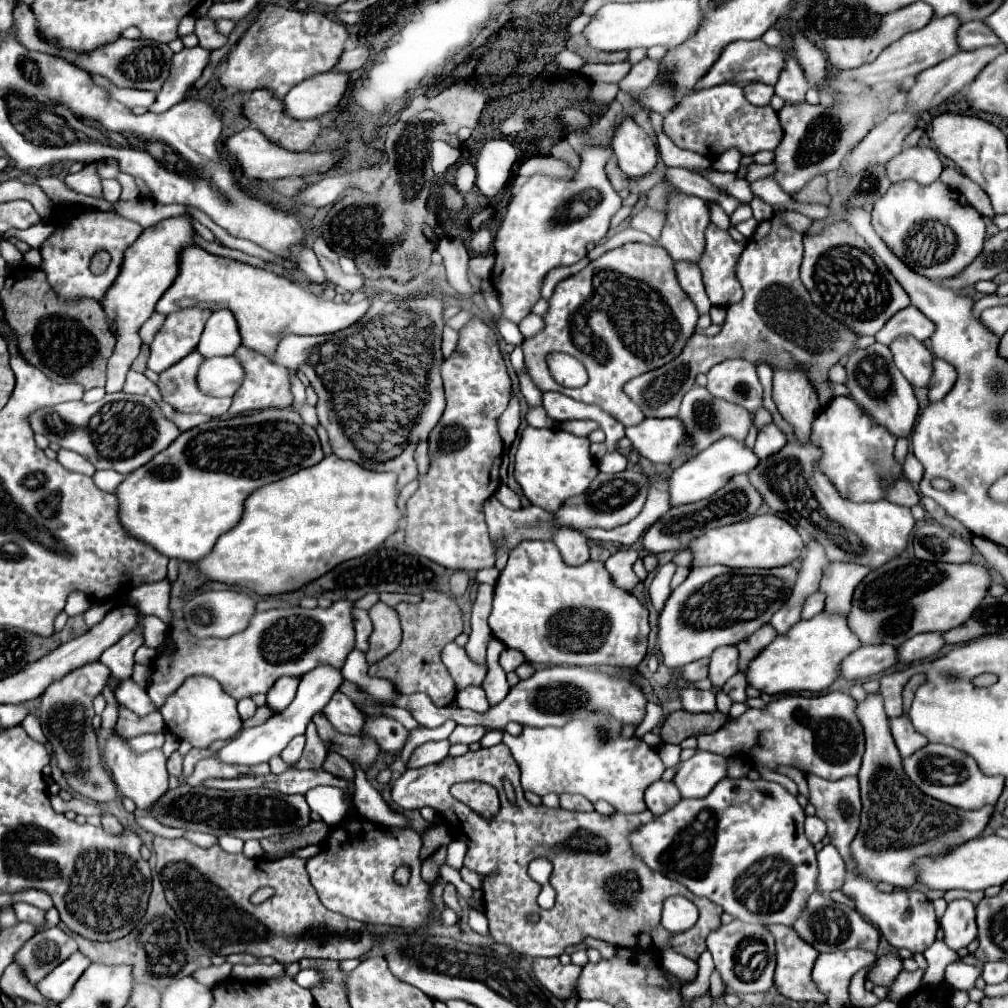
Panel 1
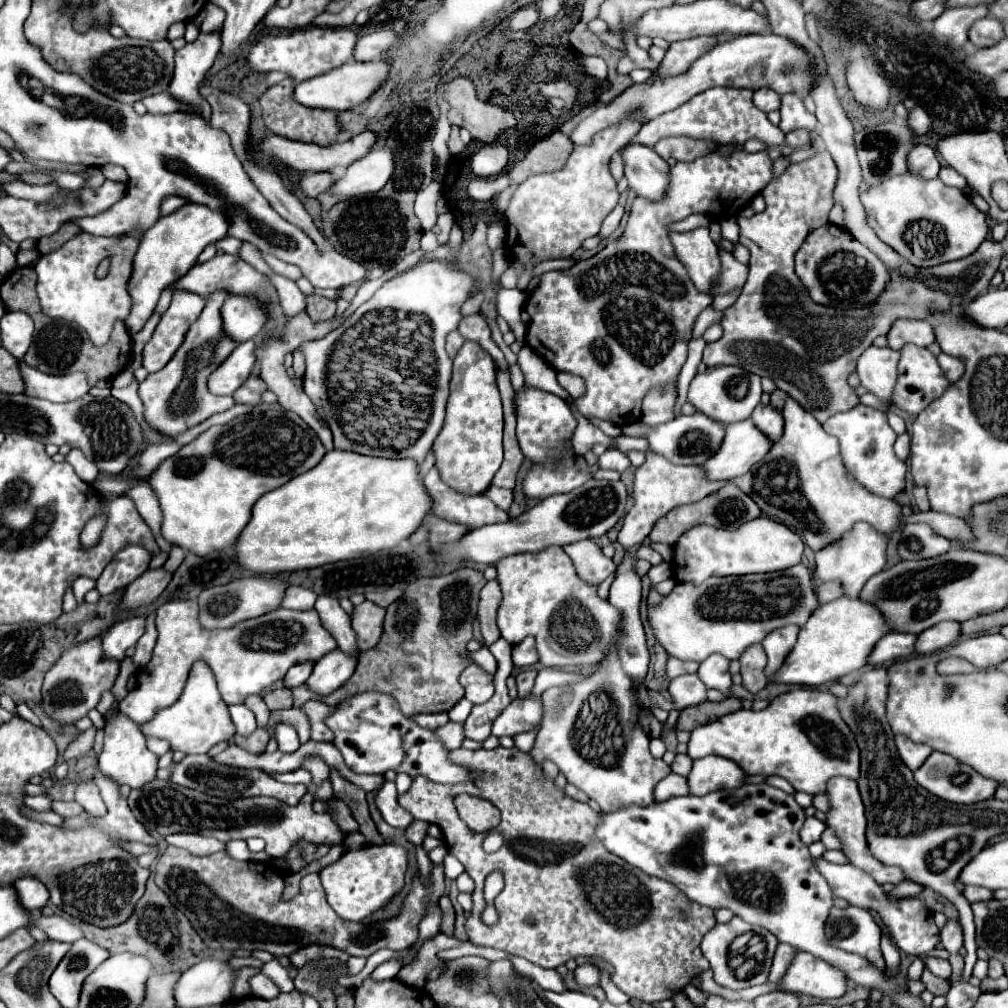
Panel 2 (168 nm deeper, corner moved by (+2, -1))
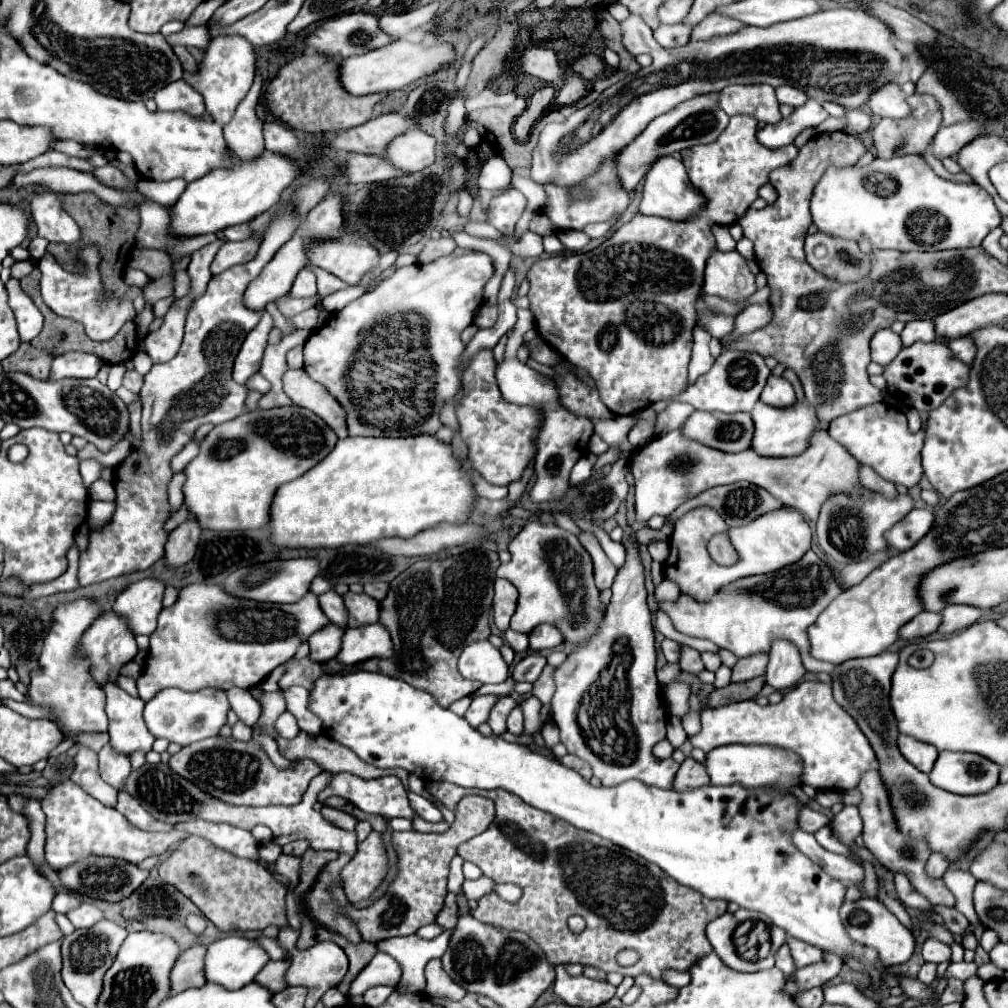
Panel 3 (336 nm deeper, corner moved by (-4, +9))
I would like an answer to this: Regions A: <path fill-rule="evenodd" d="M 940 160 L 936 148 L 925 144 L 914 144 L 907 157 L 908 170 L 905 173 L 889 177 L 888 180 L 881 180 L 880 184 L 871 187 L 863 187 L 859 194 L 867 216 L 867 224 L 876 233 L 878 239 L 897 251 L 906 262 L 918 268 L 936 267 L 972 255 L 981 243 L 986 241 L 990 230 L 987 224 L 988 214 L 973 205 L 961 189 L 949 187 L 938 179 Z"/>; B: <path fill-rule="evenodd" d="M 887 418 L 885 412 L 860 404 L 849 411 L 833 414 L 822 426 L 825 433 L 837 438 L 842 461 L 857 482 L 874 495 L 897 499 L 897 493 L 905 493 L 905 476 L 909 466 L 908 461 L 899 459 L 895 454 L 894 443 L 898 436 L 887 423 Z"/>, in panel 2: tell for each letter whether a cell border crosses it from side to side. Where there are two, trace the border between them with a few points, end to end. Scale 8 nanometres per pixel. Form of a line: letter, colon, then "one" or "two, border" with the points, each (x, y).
A: two, border (907, 170), (916, 172), (925, 179), (937, 178)
B: one

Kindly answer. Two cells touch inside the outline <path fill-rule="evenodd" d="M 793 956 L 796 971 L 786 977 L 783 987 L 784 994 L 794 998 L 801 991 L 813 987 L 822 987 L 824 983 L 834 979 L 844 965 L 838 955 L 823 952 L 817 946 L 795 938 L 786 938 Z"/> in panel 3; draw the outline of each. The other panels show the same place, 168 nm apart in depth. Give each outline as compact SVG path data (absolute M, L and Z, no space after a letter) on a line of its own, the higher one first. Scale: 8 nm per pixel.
M786 938L793 956L793 962L798 969L823 961L824 952L808 943L795 938Z
M824 952L823 961L802 967L802 969L796 968L794 974L786 977L783 987L784 994L794 998L801 991L808 991L813 987L822 987L824 983L834 979L839 974L843 965L844 962L838 955Z

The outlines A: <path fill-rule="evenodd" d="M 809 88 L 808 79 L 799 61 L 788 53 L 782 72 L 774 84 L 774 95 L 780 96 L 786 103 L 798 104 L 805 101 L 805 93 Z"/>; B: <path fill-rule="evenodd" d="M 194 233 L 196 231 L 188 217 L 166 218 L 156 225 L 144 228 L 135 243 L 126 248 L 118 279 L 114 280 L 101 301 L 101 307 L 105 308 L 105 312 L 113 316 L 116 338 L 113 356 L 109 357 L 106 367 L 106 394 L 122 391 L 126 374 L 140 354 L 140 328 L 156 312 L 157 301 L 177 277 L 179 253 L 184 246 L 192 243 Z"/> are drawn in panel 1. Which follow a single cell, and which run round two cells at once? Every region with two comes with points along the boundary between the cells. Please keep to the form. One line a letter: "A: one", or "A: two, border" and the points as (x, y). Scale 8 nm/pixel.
A: one
B: one

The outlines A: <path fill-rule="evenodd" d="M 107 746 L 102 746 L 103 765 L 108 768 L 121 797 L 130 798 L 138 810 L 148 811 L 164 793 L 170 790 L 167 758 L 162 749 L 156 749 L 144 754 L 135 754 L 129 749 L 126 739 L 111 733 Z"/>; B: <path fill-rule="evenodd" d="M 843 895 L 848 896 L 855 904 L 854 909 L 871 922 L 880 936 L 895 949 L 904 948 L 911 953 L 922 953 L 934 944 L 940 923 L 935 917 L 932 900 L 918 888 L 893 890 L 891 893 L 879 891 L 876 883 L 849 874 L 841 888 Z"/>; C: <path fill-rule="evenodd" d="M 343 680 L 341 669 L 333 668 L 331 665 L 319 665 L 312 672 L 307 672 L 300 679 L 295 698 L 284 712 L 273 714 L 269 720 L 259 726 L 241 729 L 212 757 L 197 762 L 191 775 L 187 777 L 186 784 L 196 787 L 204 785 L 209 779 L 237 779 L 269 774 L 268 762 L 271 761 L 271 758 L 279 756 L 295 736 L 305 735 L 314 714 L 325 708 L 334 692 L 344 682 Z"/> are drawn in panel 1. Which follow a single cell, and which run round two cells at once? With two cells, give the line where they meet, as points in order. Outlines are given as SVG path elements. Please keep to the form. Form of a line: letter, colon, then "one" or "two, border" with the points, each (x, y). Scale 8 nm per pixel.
A: one
B: one
C: two, border (212, 756), (222, 763), (243, 765), (267, 763)

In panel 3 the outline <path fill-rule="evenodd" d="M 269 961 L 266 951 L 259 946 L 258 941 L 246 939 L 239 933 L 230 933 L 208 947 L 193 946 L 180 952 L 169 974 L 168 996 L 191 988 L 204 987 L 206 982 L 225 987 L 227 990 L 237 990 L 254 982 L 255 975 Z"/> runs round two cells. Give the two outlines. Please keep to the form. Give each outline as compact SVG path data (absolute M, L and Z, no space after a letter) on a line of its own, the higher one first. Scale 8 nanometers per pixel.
M230 933L208 945L204 956L204 979L227 990L237 990L254 982L255 975L269 961L266 951L259 946L258 941L246 939L239 933Z
M193 946L180 952L169 974L168 996L191 988L204 987L204 956L207 947Z

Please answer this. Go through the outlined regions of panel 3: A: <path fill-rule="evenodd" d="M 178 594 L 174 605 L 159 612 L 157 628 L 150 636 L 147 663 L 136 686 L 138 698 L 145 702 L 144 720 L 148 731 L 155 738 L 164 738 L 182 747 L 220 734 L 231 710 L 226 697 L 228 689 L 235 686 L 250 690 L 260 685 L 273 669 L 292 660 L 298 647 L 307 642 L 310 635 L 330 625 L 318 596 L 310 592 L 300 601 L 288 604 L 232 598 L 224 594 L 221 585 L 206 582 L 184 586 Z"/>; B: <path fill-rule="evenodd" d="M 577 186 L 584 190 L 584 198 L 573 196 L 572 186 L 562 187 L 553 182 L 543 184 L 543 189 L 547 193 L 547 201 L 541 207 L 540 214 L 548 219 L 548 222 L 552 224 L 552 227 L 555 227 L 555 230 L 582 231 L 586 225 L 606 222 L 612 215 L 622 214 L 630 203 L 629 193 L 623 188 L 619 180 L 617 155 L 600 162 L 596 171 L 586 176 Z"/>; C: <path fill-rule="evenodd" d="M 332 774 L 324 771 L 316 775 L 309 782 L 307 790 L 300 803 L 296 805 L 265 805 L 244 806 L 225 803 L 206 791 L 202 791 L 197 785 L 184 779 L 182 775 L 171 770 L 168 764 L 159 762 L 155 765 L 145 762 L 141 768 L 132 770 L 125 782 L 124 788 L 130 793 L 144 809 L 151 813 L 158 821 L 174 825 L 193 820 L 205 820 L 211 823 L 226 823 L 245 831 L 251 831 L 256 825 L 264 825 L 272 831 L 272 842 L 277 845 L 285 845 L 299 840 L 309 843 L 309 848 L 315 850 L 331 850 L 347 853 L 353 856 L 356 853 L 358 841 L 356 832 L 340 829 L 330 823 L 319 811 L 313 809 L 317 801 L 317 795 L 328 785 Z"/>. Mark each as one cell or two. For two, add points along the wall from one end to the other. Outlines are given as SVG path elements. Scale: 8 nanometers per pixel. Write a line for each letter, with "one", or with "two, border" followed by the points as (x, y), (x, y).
A: two, border (226, 691), (216, 685), (204, 686), (193, 691), (168, 687), (162, 688), (145, 702)
B: one
C: one

